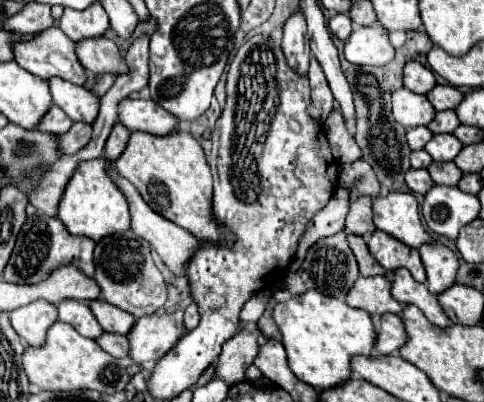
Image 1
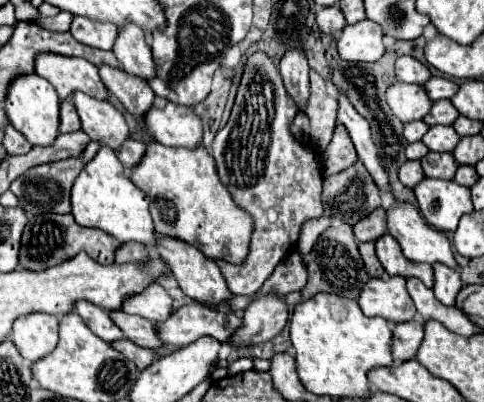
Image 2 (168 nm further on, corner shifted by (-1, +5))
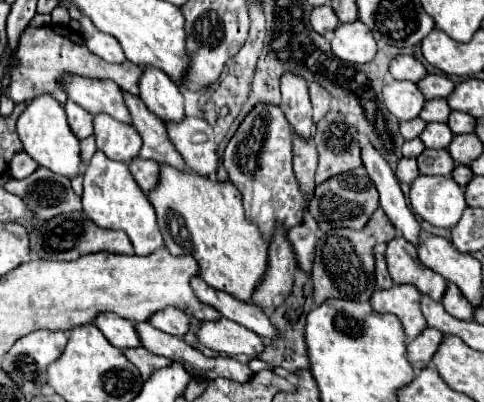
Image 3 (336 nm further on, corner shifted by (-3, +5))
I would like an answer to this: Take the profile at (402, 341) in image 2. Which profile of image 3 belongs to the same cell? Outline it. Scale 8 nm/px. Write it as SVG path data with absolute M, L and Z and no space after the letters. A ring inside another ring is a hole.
M426 327L418 337L414 337L408 343L408 347L406 347L408 361L414 367L414 371L420 371L422 367L426 367L432 361L432 355L436 353L442 337L444 335L440 331L432 329L432 327Z

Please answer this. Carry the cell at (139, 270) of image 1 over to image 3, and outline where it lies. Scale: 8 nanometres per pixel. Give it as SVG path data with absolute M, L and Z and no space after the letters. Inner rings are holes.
M176 307L160 309L160 313L154 313L148 323L152 323L156 329L170 333L170 335L184 335L188 331L188 315Z

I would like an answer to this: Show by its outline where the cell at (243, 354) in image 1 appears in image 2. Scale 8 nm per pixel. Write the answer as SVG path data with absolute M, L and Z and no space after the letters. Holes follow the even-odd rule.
M268 293L254 297L244 309L244 325L240 331L228 341L230 345L254 345L264 343L276 337L288 319L288 307L284 297Z

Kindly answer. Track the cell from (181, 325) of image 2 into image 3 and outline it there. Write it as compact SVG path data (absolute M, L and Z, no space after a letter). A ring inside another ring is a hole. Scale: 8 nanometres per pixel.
M220 317L216 321L200 321L196 329L196 339L200 345L226 353L226 355L246 355L256 357L264 349L260 335L252 333L240 323Z

